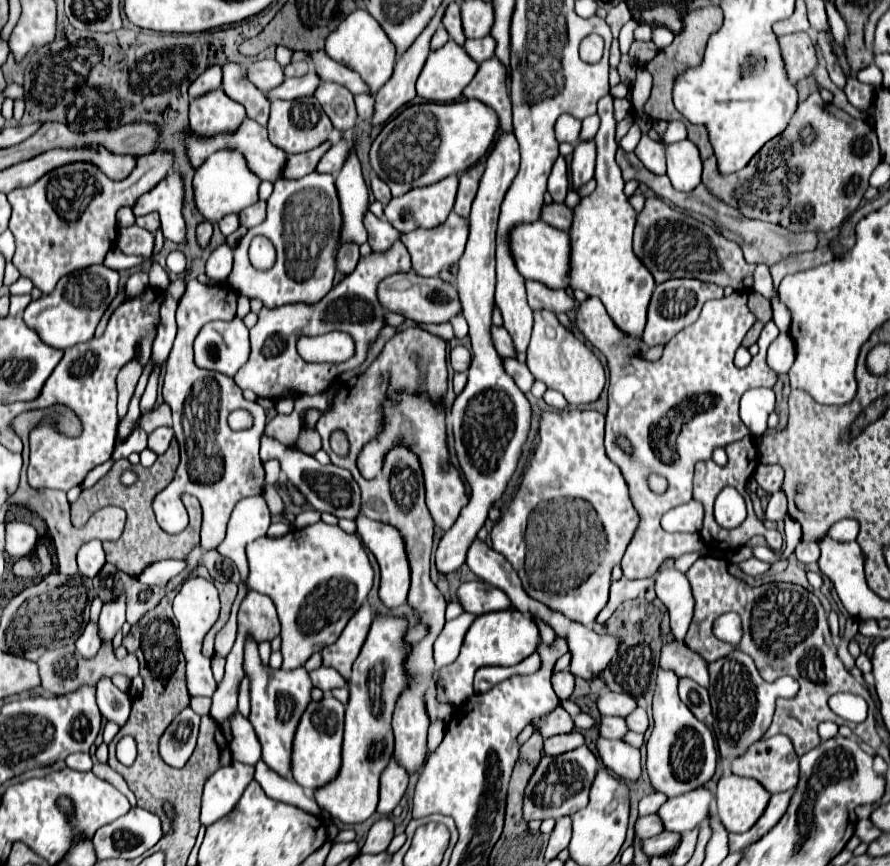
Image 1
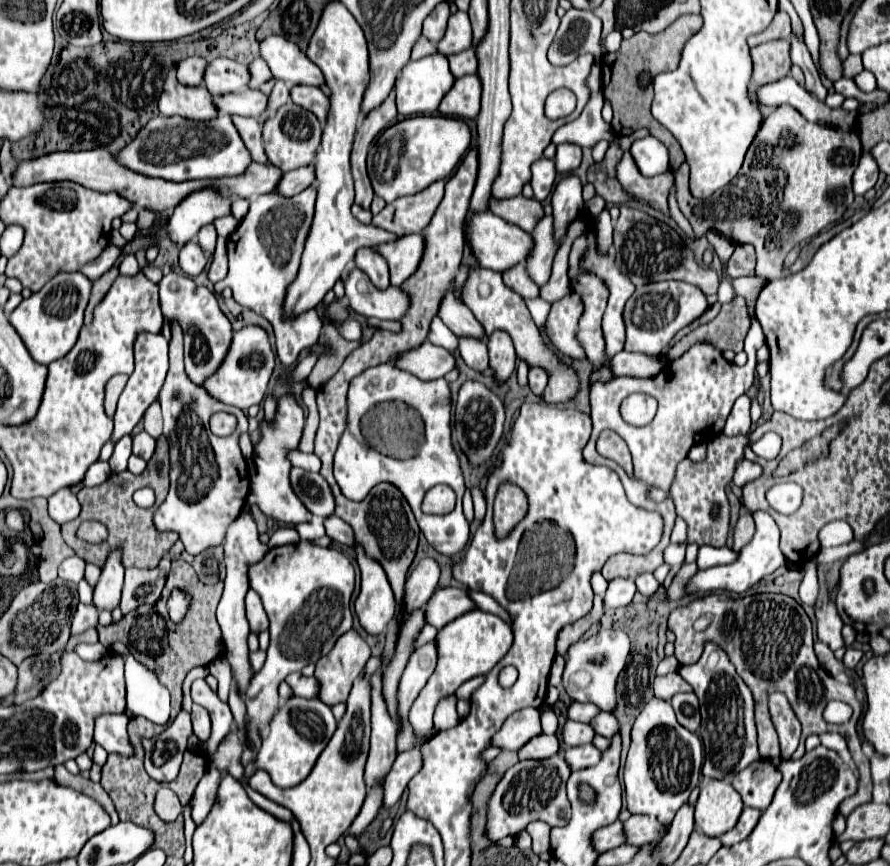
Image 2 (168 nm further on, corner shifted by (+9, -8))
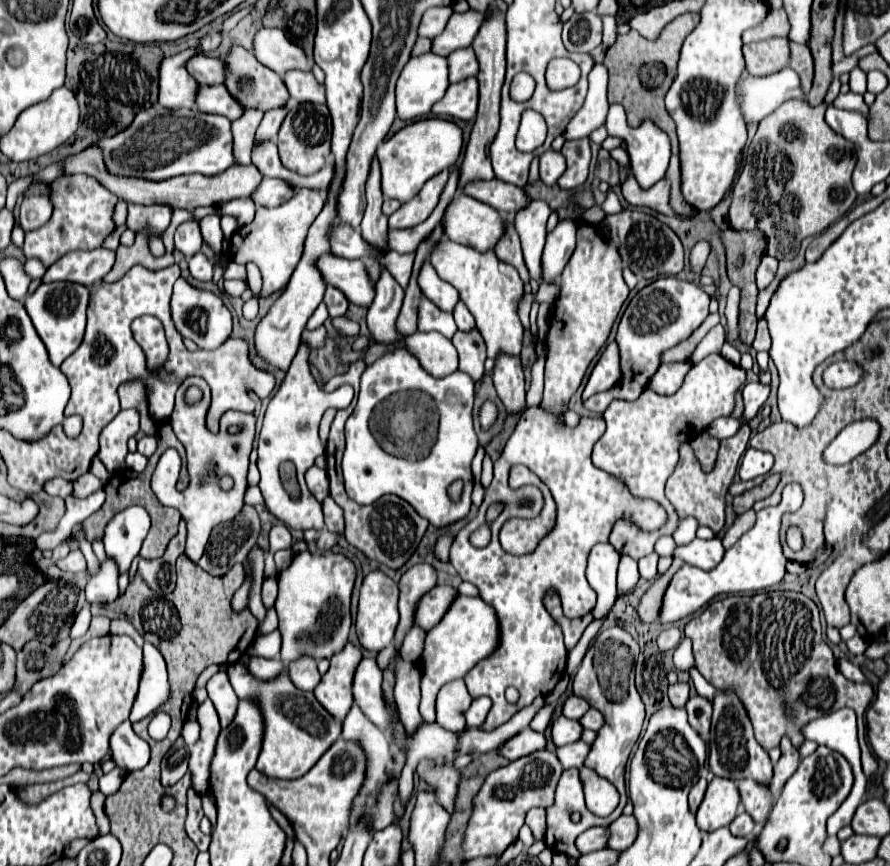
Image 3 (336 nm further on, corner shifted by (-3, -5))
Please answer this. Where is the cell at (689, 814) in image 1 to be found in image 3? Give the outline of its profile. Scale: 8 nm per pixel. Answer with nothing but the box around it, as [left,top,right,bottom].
[608,816,638,850]

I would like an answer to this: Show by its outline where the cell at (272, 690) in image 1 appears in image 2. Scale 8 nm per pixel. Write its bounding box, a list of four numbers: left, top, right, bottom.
[216,513,268,693]

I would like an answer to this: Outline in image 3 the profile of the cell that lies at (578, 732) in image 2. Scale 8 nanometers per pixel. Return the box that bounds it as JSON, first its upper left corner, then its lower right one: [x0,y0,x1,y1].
[552,718,582,746]

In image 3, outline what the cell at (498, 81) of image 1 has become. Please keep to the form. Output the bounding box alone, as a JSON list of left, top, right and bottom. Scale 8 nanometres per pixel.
[432,78,478,120]

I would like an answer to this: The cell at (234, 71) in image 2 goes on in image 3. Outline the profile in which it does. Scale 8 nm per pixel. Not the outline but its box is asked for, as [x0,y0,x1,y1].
[188,54,226,86]

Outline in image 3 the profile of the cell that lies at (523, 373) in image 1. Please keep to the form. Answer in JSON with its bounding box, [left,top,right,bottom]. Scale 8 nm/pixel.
[454,302,476,332]

